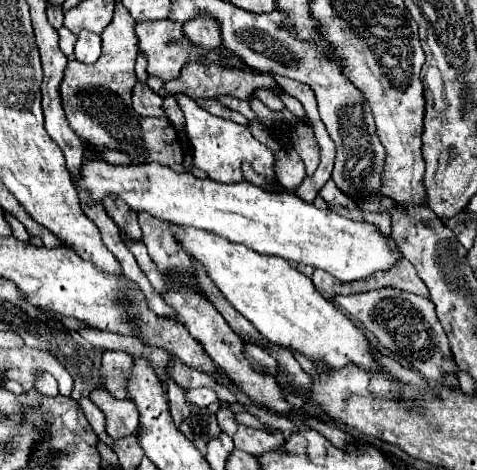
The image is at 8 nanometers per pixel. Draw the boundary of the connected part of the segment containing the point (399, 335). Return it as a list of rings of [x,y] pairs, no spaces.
[[[387,287],[353,295],[337,295],[333,303],[361,321],[363,327],[371,331],[385,349],[399,357],[405,357],[429,383],[439,383],[443,379],[443,373],[453,373],[455,361],[451,359],[447,335],[443,335],[443,327],[437,321],[431,299]]]

